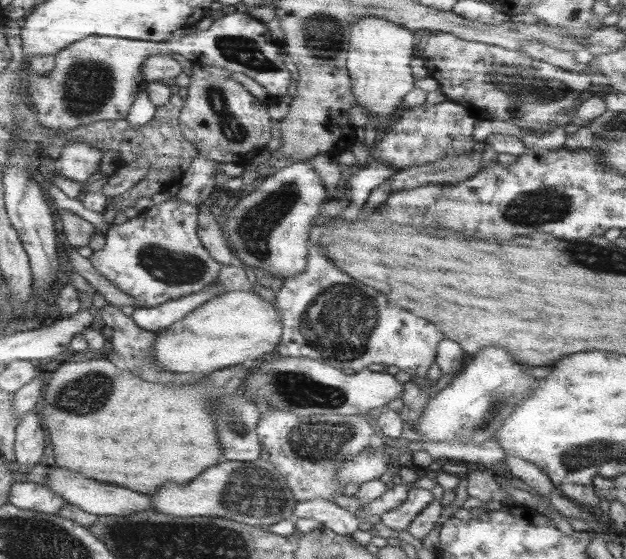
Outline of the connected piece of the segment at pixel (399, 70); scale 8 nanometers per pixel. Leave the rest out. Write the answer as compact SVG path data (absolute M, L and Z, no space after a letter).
M362 17L350 25L345 65L350 77L351 96L355 98L356 105L365 109L368 121L376 125L377 132L383 130L395 118L399 111L399 103L410 89L414 88L413 77L409 70L409 61L414 57L413 47L413 32L397 24L389 23L385 19Z

